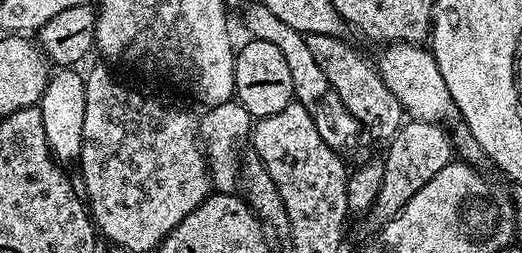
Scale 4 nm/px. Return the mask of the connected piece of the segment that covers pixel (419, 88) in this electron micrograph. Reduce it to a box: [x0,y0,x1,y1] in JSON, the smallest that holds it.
[377,43,484,165]

